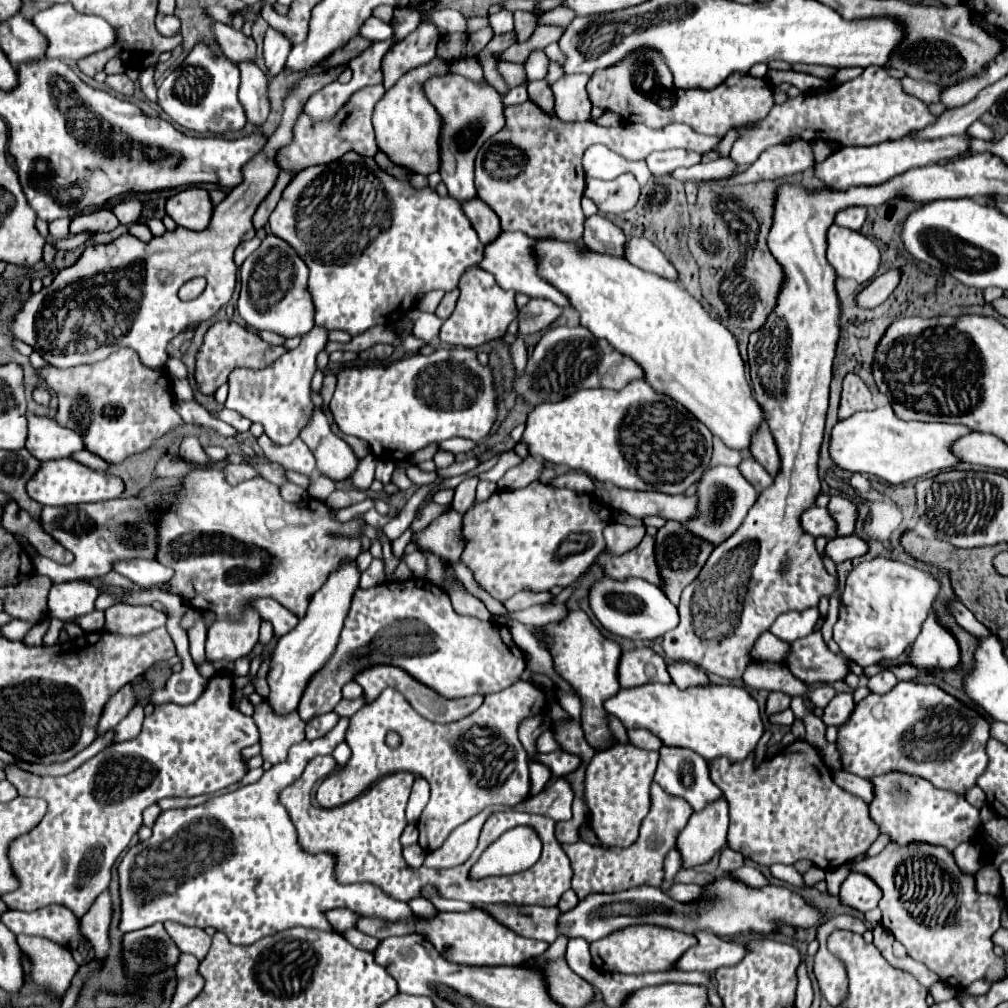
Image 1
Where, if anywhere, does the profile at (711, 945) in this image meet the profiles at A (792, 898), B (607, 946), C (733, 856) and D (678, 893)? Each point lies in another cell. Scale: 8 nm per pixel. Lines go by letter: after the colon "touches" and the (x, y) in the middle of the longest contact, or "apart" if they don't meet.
A: touches (710, 932)
B: touches (685, 951)
C: apart
D: apart

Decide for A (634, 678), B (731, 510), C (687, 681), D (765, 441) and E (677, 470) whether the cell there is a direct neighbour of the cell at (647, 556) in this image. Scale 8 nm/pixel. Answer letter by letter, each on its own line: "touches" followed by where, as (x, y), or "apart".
A: apart
B: apart
C: apart
D: apart
E: apart

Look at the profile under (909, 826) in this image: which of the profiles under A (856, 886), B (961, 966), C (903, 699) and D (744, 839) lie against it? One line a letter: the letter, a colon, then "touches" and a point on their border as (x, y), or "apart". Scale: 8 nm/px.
A: apart
B: touches (923, 842)
C: touches (921, 778)
D: touches (874, 819)

